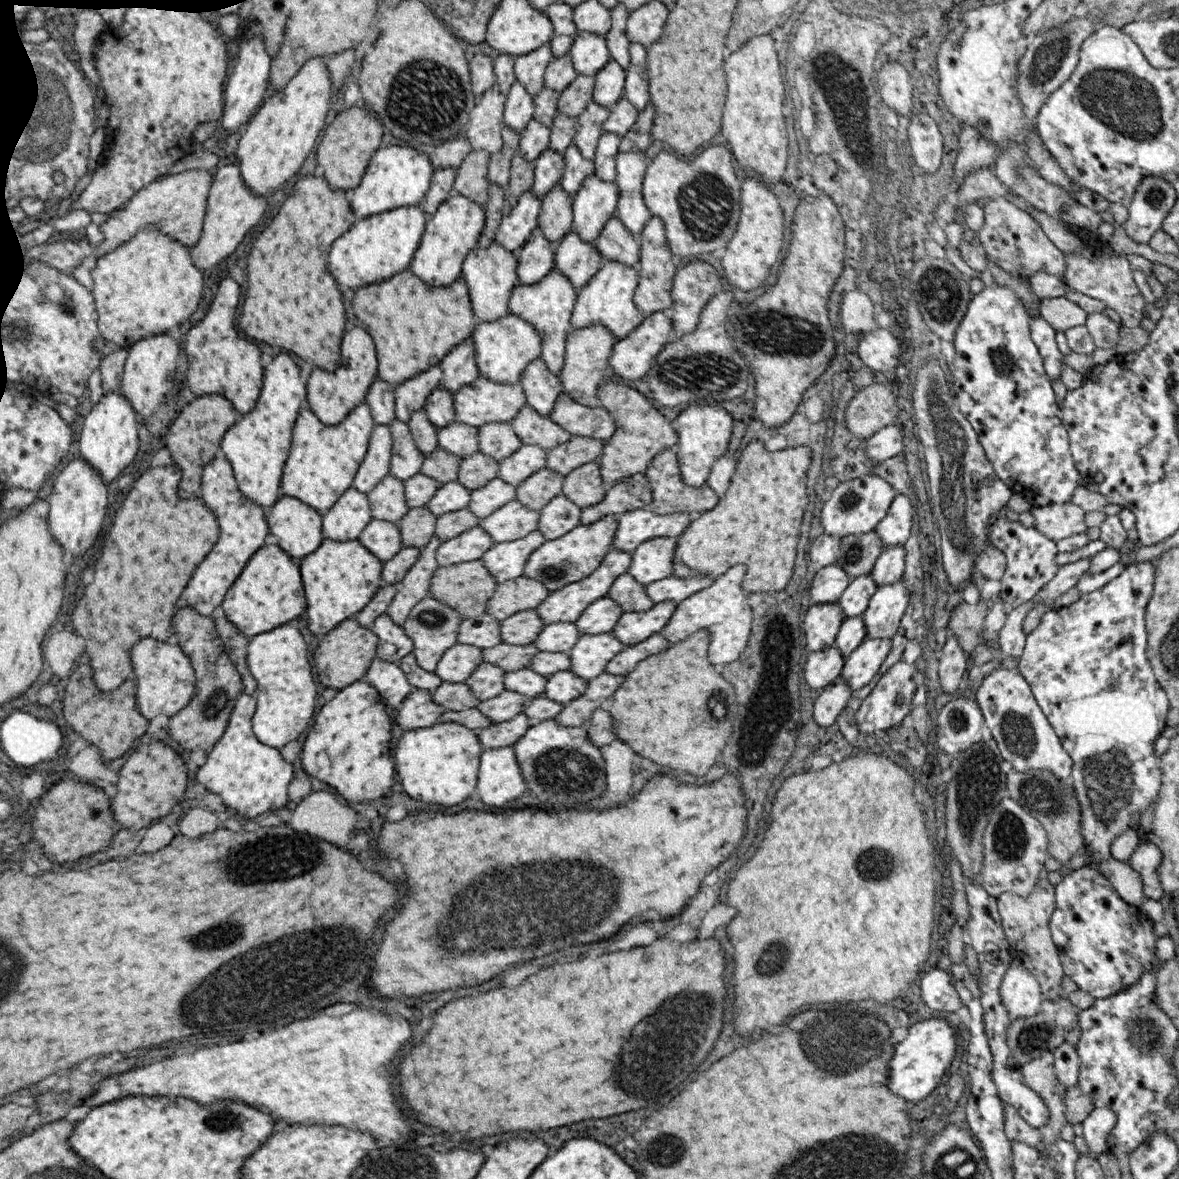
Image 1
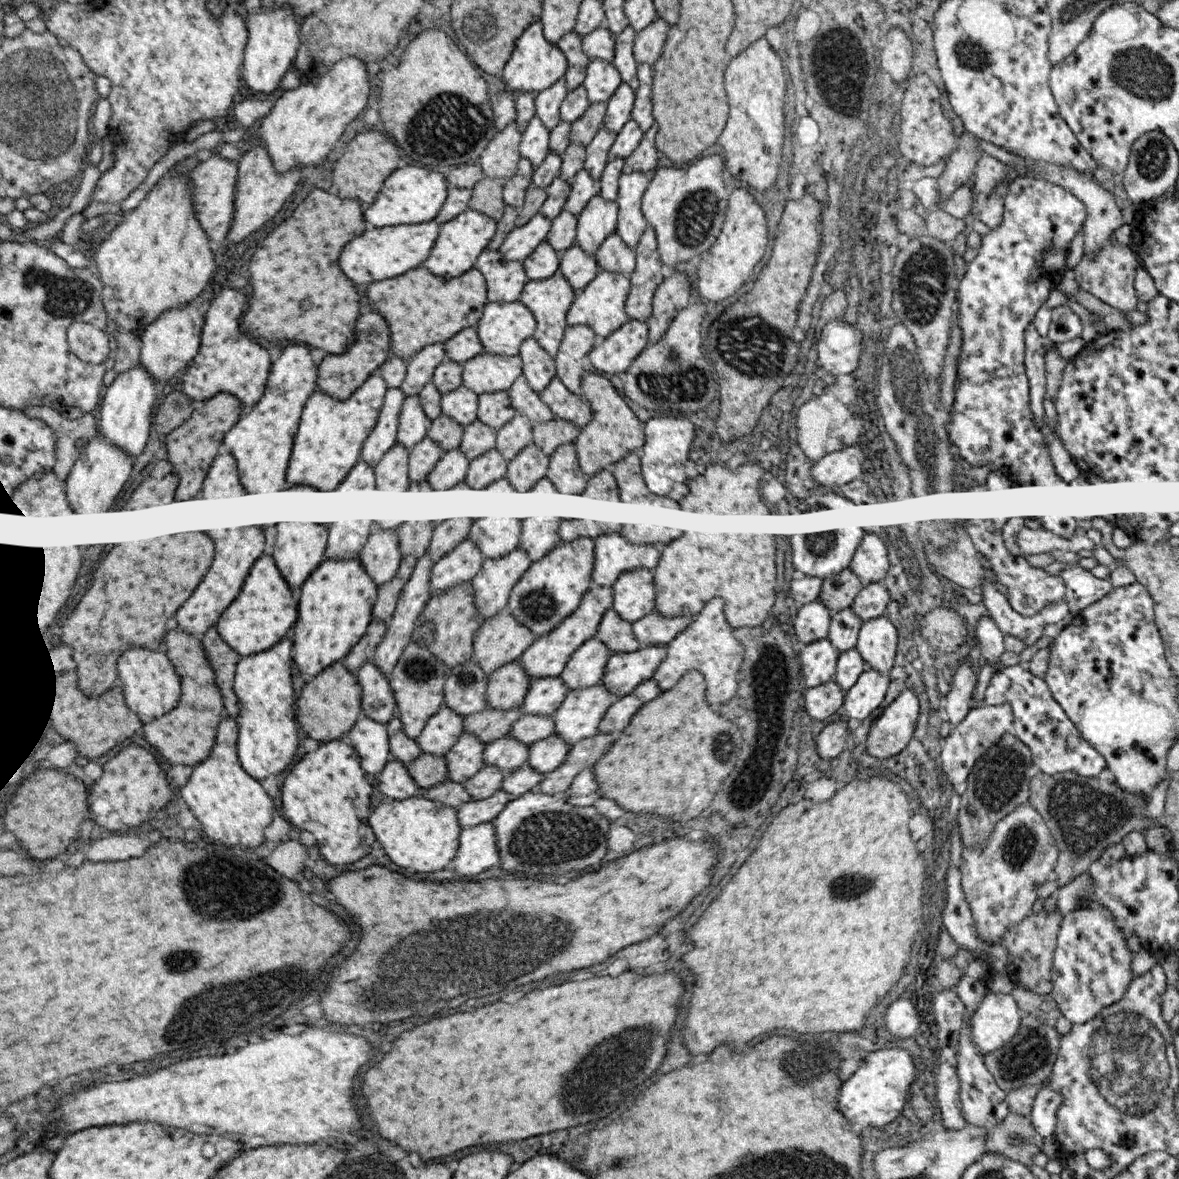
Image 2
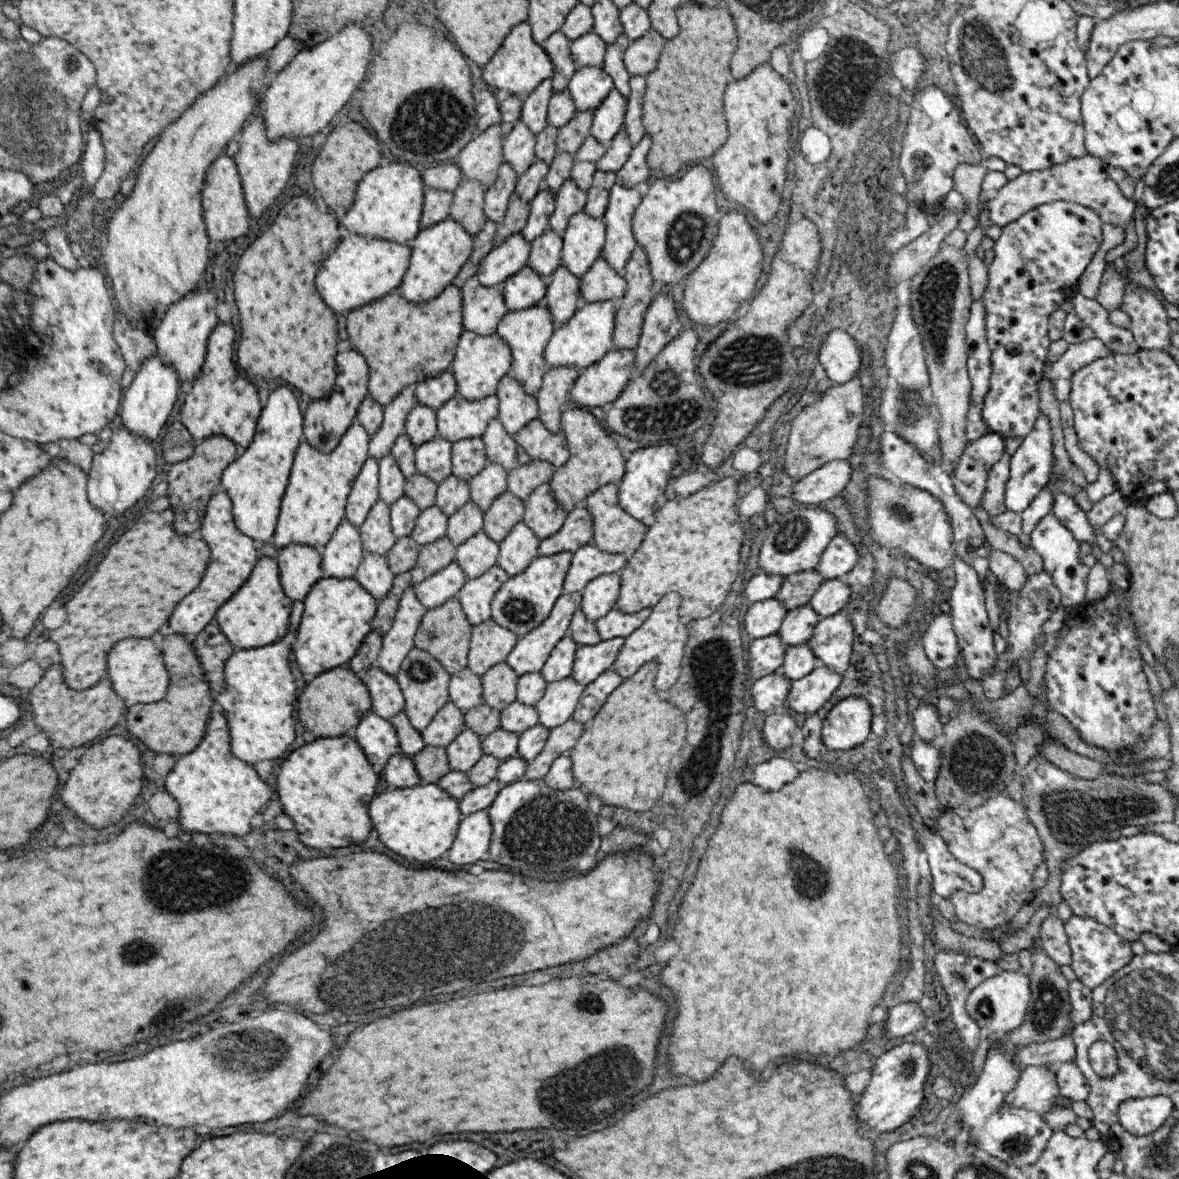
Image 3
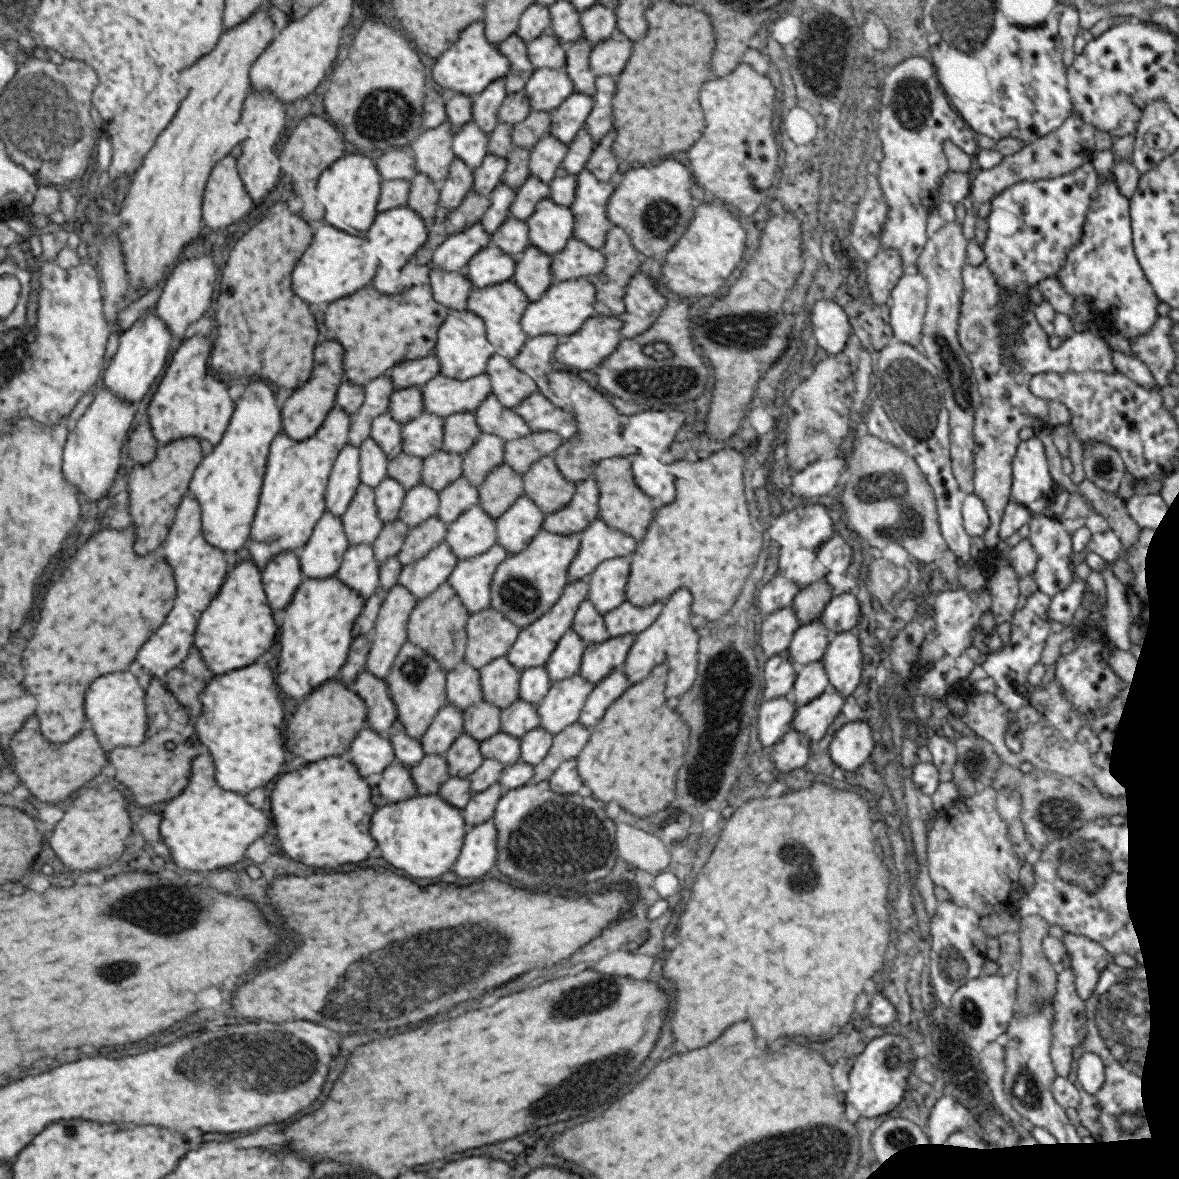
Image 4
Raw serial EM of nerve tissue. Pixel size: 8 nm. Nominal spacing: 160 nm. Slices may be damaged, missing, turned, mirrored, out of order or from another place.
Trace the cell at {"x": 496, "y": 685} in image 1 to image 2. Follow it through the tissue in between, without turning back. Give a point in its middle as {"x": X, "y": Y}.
{"x": 466, "y": 758}

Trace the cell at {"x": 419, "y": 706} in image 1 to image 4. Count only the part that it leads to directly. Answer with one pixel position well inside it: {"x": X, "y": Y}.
{"x": 396, "y": 787}

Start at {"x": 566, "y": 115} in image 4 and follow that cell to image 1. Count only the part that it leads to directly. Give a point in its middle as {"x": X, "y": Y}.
{"x": 608, "y": 86}

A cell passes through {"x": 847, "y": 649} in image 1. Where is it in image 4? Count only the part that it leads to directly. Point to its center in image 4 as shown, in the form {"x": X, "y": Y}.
{"x": 810, "y": 682}

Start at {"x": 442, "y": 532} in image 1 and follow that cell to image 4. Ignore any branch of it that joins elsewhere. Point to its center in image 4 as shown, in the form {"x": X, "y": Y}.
{"x": 419, "y": 540}

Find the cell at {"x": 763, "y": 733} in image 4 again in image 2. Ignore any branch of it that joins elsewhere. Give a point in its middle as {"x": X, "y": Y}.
{"x": 821, "y": 701}

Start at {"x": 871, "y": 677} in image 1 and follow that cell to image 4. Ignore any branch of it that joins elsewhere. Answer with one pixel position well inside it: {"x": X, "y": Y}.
{"x": 813, "y": 720}

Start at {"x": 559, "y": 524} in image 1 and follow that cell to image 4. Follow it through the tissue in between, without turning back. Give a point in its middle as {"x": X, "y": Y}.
{"x": 513, "y": 530}

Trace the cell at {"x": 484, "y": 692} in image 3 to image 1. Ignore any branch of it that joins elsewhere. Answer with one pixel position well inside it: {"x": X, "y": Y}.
{"x": 520, "y": 628}

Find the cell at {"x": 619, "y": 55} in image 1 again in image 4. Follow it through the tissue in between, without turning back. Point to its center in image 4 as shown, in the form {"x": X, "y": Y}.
{"x": 577, "y": 66}

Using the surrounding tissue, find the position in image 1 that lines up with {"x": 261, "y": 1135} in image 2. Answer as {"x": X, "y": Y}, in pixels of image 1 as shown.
{"x": 259, "y": 1119}

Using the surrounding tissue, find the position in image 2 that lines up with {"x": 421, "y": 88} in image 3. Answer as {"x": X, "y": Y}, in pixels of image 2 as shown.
{"x": 432, "y": 101}

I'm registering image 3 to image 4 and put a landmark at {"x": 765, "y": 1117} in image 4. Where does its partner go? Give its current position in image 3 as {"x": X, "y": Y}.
{"x": 747, "y": 1156}

